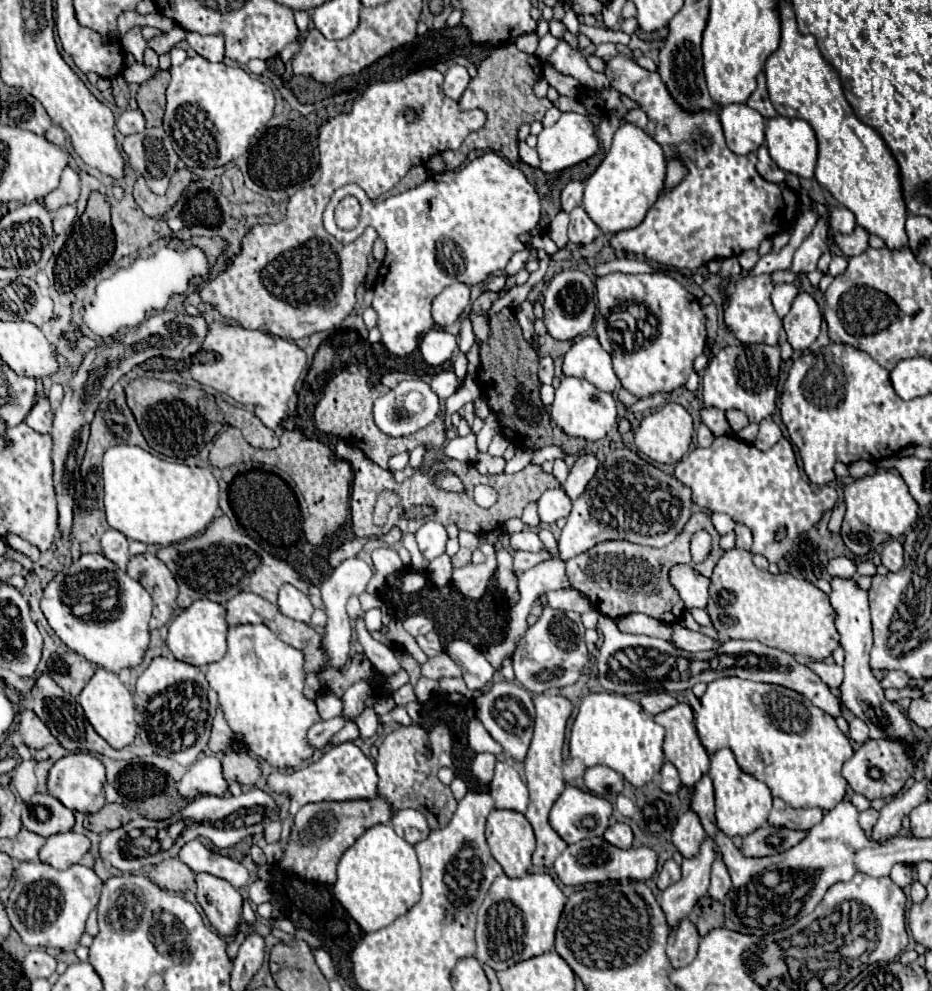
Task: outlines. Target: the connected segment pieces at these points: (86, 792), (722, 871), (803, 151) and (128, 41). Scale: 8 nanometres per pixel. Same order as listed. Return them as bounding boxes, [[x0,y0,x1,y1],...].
[[48,752,106,814],[708,860,730,902],[766,116,818,178],[122,26,147,63]]

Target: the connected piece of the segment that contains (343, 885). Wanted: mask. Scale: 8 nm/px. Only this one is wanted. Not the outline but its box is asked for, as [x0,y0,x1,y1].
[334,824,420,932]

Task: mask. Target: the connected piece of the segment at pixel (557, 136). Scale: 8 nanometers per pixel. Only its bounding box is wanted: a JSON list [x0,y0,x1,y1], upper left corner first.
[536,112,598,172]

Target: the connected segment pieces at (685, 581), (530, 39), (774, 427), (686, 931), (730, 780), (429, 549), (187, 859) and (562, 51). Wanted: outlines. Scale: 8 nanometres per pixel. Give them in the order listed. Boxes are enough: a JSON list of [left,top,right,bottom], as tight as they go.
[[670,564,710,608],[516,34,538,54],[754,418,782,450],[666,918,700,968],[708,748,772,836],[416,522,446,560],[180,840,248,888],[548,40,610,90]]

